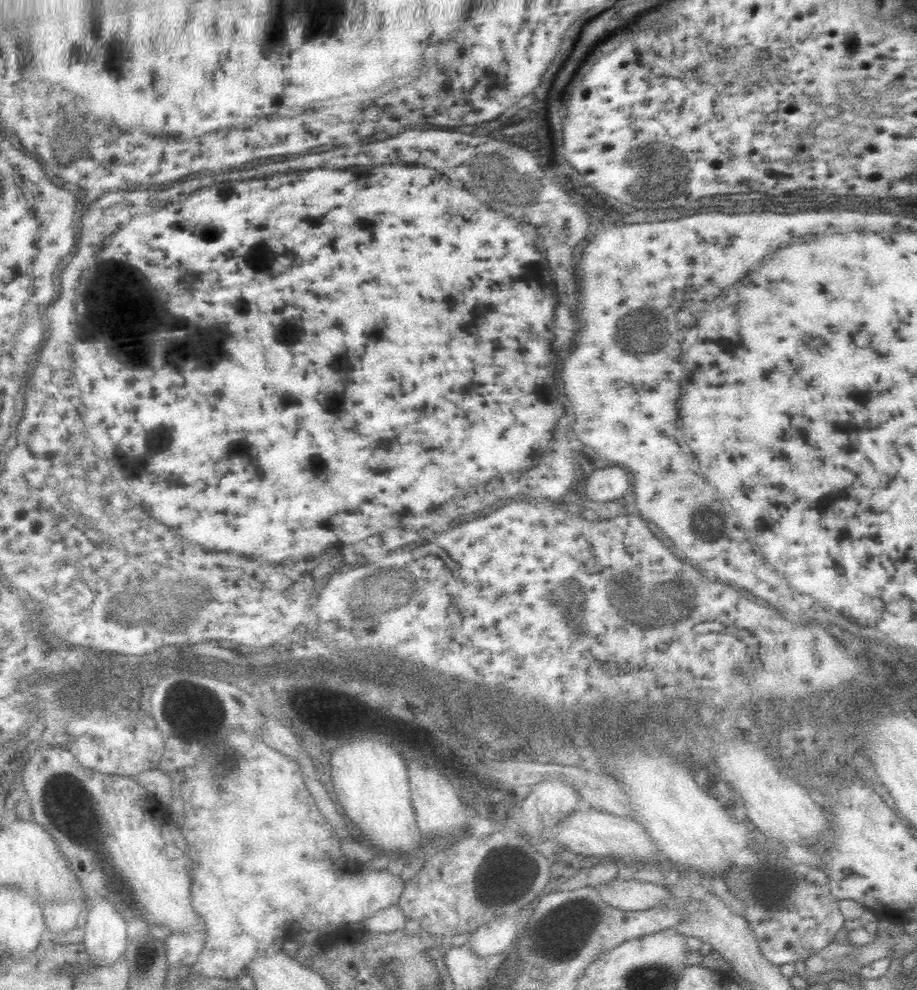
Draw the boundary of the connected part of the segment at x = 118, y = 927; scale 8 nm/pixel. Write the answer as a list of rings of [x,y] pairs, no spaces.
[[[98,898],[88,912],[84,928],[84,946],[92,962],[98,966],[112,966],[124,956],[130,940],[126,934],[126,920],[112,902]]]

